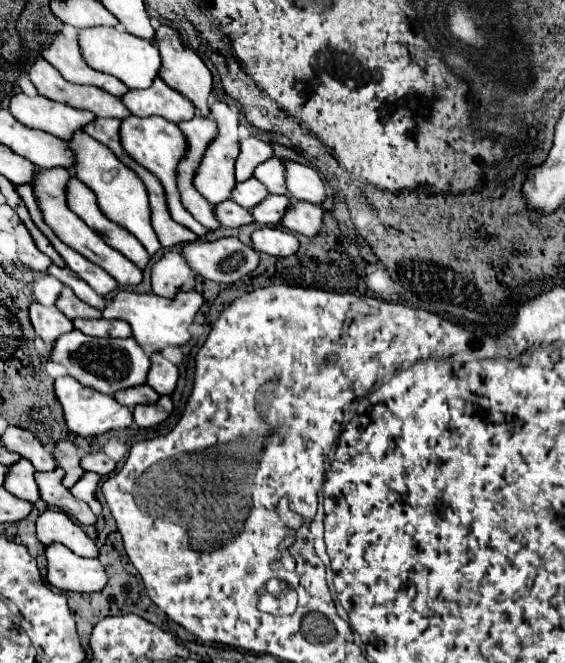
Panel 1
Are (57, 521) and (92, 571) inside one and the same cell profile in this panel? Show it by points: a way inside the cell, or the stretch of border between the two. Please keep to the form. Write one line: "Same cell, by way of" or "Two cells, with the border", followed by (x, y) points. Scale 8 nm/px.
Two cells, with the border (45, 546), (53, 542), (58, 542), (68, 547), (70, 551), (73, 551), (74, 553), (80, 555), (80, 557), (98, 558)

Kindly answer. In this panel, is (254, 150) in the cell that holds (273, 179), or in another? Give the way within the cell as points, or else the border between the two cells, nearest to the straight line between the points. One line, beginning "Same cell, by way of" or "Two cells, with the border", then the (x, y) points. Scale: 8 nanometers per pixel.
Two cells, with the border (253, 176), (254, 169), (258, 165), (261, 165), (262, 163), (264, 163), (264, 161), (267, 161), (268, 159), (271, 159), (274, 156)

